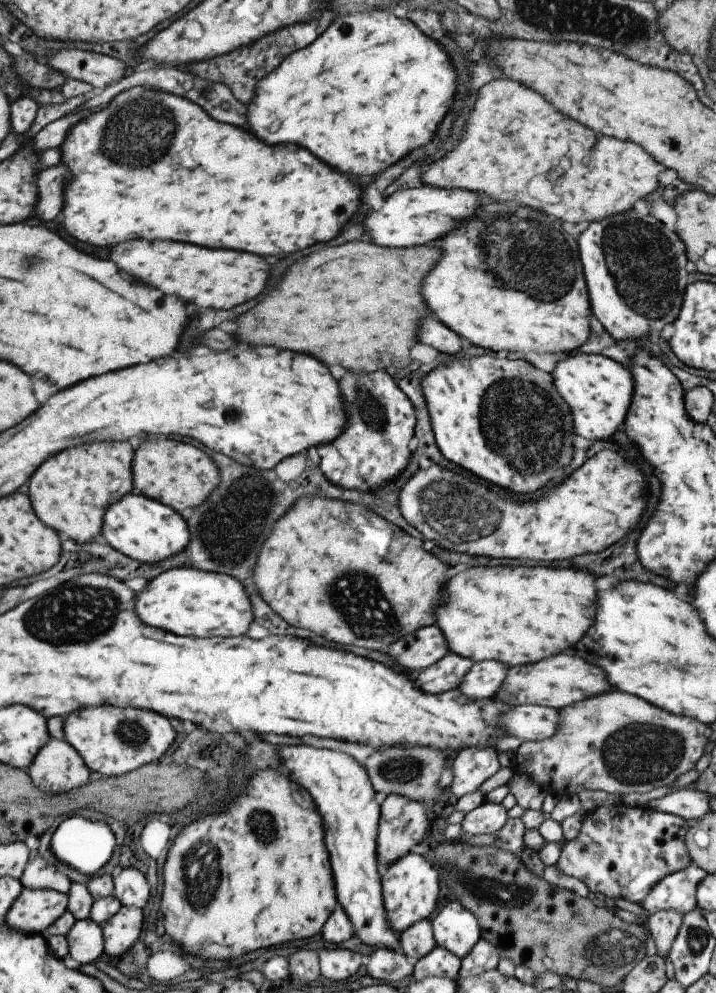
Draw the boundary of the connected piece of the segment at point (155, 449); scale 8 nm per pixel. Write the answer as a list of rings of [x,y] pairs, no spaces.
[[[145,440],[133,452],[131,478],[133,493],[145,495],[179,513],[185,508],[197,508],[217,486],[217,468],[214,463],[195,446],[175,440]]]

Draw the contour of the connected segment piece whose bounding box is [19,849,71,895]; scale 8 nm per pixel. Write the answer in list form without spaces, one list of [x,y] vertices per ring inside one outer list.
[[[29,850],[23,873],[19,878],[22,888],[50,889],[67,895],[71,882],[55,867],[45,864],[37,850]]]

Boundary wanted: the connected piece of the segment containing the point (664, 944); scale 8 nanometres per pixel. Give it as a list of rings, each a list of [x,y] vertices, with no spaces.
[[[661,910],[643,920],[649,937],[655,943],[657,955],[666,958],[670,945],[680,930],[683,916],[676,911]]]

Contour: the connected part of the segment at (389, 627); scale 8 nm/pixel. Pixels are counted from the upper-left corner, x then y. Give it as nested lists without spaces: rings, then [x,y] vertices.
[[[311,496],[295,500],[293,506],[273,524],[255,560],[252,580],[265,604],[289,626],[311,630],[313,634],[339,646],[383,650],[401,634],[433,622],[429,614],[443,576],[445,564],[437,564],[435,556],[421,552],[421,542],[417,538],[411,538],[367,507],[341,499]]]

